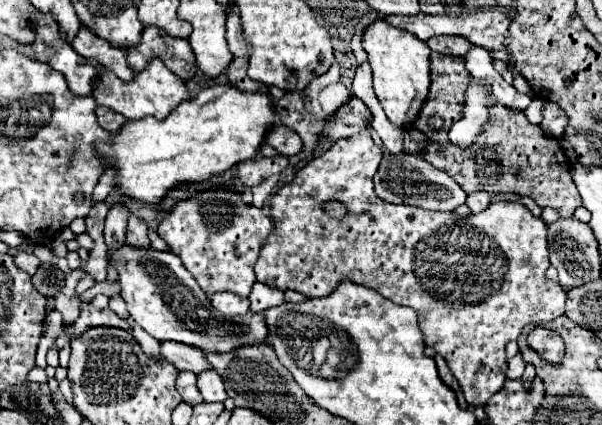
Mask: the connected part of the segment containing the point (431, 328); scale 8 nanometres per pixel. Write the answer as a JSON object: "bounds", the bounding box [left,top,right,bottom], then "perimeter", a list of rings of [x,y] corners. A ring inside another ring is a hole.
{"bounds":[255,131,565,407],"perimeter":[[[367,131],[351,135],[347,139],[339,139],[337,143],[333,143],[329,147],[329,151],[325,151],[321,157],[309,161],[305,167],[301,167],[295,175],[295,179],[291,183],[287,183],[285,187],[281,187],[273,199],[271,199],[271,217],[275,221],[275,227],[271,231],[271,235],[267,237],[265,245],[261,247],[259,253],[259,261],[255,265],[255,275],[257,281],[279,287],[279,289],[293,289],[303,293],[305,297],[325,297],[329,295],[339,283],[345,281],[353,281],[365,287],[371,287],[375,291],[379,291],[383,297],[391,299],[397,305],[407,305],[413,307],[419,315],[419,327],[423,331],[425,343],[429,347],[433,347],[449,365],[451,373],[455,375],[455,379],[459,381],[463,393],[465,393],[465,401],[471,407],[483,407],[505,383],[505,373],[507,373],[507,357],[505,357],[505,345],[509,341],[517,341],[519,335],[523,333],[525,325],[541,325],[547,323],[555,317],[561,317],[565,313],[565,291],[559,283],[547,281],[545,279],[545,271],[549,269],[549,251],[547,251],[547,225],[541,221],[541,217],[535,217],[525,205],[521,203],[511,203],[511,201],[499,201],[499,203],[491,203],[485,211],[477,213],[477,215],[467,215],[467,217],[459,217],[455,213],[441,213],[441,211],[427,211],[427,209],[417,209],[417,207],[405,207],[405,205],[393,205],[387,201],[377,199],[375,191],[373,191],[373,175],[377,171],[377,165],[381,161],[381,147],[375,145],[375,141],[371,139],[371,135]],[[329,199],[337,199],[343,201],[349,209],[349,213],[343,219],[333,219],[329,217],[323,209],[321,203],[329,201]]]}

